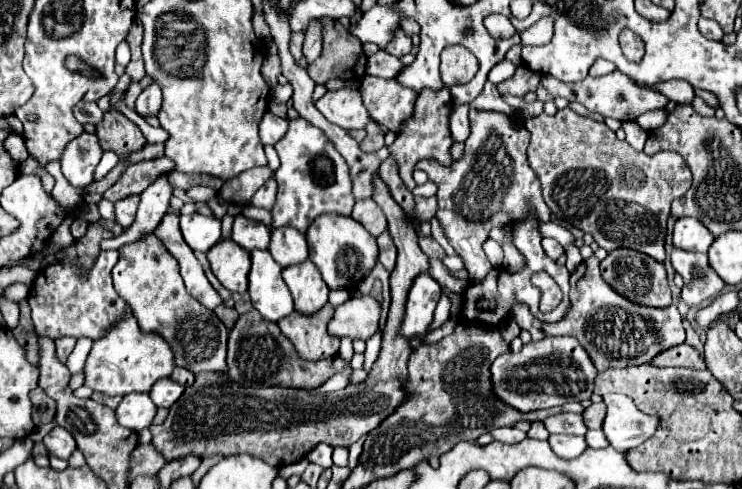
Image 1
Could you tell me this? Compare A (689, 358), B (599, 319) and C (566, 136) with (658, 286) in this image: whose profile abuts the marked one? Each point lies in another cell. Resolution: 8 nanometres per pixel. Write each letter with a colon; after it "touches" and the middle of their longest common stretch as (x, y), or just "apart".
A: apart
B: touches (626, 296)
C: touches (638, 251)

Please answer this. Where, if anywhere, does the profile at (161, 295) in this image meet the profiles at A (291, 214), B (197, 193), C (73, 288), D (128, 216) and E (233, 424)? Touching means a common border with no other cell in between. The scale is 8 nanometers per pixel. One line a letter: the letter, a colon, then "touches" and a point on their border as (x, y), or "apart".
A: apart
B: apart
C: touches (115, 289)
D: apart
E: touches (210, 371)

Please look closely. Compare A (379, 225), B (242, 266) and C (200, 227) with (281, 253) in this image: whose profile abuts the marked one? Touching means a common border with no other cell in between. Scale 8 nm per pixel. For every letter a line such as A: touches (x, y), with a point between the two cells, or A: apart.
A: apart
B: apart
C: apart

